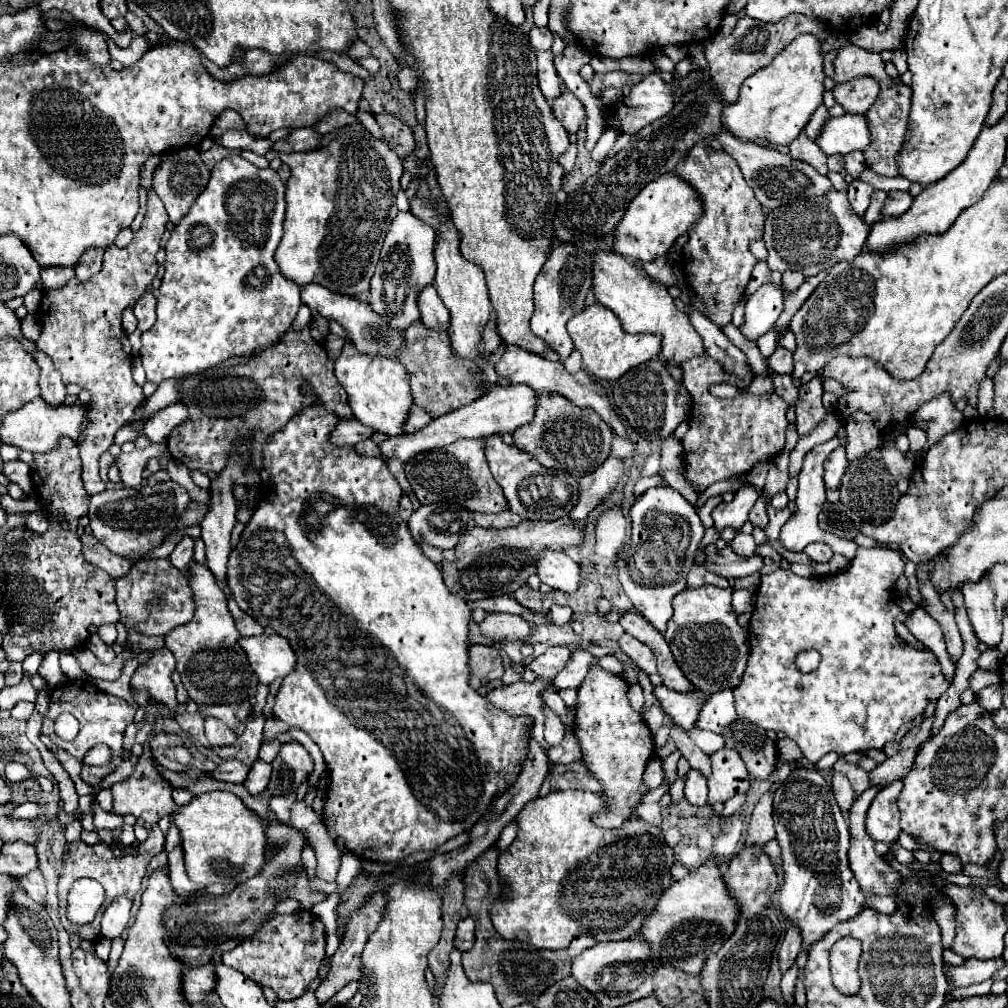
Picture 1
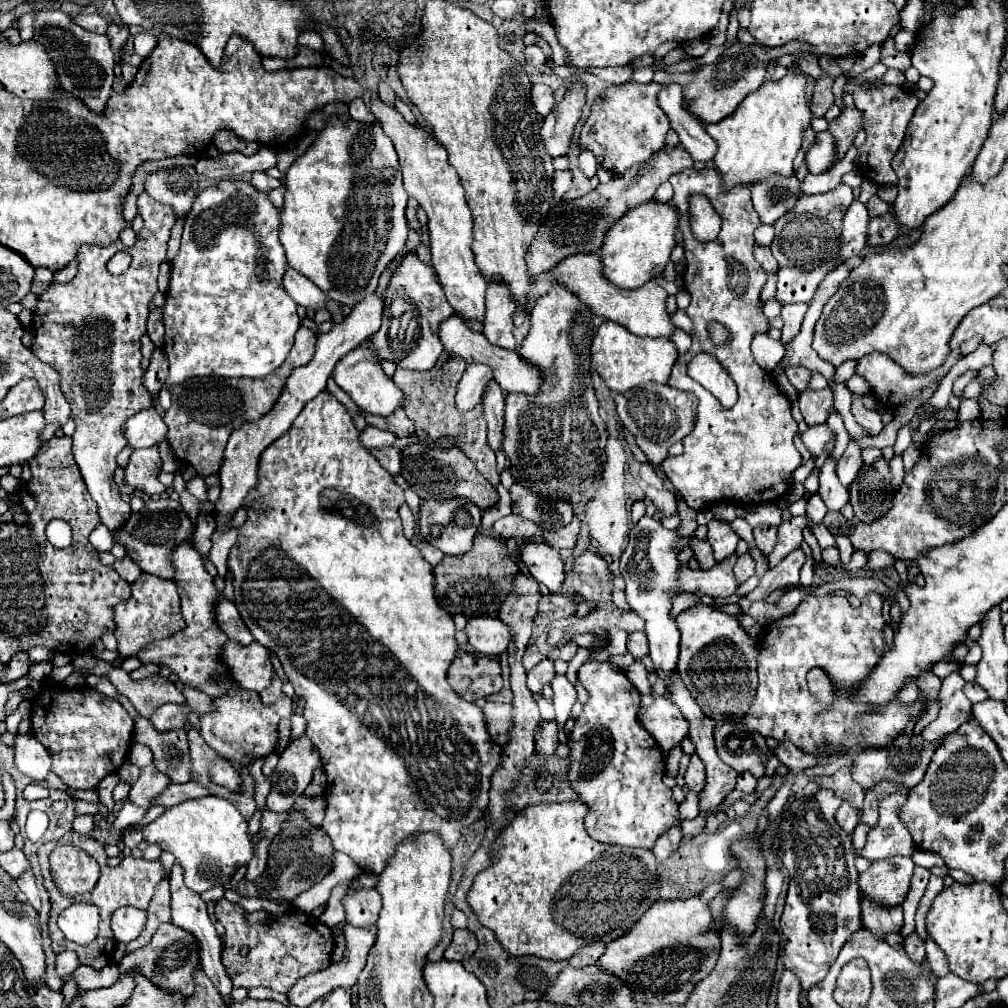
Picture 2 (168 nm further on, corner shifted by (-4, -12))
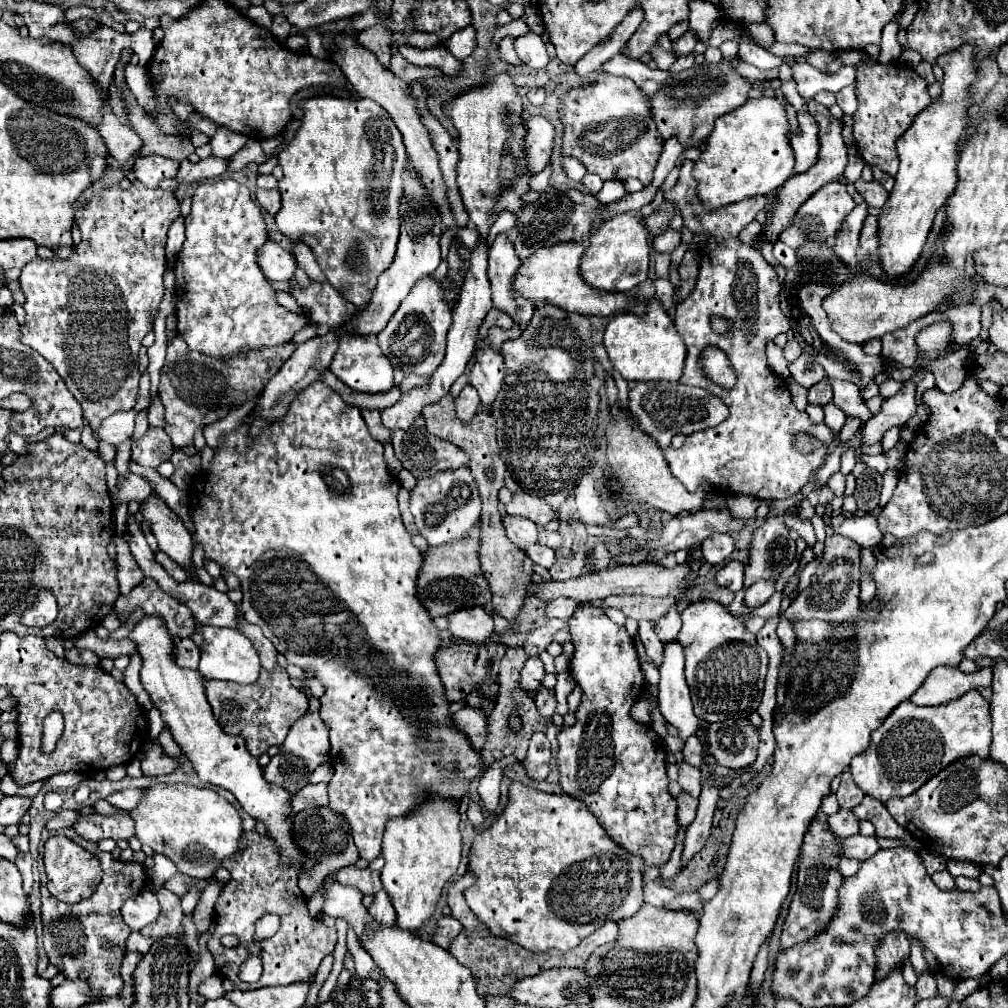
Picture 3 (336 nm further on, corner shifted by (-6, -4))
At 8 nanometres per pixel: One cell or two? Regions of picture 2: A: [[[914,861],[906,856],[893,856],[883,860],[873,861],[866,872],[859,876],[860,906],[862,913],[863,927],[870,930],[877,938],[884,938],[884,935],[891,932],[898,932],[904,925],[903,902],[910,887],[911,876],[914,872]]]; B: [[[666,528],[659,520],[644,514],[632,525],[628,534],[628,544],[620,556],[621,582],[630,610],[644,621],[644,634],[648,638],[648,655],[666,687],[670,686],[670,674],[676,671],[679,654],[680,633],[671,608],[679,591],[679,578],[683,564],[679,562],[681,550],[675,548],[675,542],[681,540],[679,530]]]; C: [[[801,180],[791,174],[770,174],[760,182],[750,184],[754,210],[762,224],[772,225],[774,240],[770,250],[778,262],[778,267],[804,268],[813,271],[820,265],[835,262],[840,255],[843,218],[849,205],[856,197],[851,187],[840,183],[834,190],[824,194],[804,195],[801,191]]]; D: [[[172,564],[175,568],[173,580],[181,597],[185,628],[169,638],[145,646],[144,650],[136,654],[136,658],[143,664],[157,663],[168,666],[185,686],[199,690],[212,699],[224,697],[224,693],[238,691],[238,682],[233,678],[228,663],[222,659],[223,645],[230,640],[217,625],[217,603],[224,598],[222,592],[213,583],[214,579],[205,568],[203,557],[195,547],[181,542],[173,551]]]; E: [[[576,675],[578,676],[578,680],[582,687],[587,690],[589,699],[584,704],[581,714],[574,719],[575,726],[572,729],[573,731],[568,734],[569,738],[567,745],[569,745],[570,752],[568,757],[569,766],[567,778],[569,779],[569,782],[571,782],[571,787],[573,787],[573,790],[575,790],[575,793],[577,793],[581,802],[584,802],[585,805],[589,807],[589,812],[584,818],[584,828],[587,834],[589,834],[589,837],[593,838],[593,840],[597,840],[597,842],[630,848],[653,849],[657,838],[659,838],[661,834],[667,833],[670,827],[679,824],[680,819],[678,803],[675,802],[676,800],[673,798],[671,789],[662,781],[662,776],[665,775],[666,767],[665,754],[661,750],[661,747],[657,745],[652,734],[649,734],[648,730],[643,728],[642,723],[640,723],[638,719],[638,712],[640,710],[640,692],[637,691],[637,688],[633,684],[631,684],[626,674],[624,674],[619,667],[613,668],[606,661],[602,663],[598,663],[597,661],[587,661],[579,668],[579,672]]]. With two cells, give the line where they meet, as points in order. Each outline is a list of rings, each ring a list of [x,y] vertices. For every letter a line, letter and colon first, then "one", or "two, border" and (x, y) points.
A: two, border (861, 896), (871, 897), (882, 904), (901, 905)
B: one
C: two, border (804, 196), (789, 210), (772, 225)
D: one
E: one

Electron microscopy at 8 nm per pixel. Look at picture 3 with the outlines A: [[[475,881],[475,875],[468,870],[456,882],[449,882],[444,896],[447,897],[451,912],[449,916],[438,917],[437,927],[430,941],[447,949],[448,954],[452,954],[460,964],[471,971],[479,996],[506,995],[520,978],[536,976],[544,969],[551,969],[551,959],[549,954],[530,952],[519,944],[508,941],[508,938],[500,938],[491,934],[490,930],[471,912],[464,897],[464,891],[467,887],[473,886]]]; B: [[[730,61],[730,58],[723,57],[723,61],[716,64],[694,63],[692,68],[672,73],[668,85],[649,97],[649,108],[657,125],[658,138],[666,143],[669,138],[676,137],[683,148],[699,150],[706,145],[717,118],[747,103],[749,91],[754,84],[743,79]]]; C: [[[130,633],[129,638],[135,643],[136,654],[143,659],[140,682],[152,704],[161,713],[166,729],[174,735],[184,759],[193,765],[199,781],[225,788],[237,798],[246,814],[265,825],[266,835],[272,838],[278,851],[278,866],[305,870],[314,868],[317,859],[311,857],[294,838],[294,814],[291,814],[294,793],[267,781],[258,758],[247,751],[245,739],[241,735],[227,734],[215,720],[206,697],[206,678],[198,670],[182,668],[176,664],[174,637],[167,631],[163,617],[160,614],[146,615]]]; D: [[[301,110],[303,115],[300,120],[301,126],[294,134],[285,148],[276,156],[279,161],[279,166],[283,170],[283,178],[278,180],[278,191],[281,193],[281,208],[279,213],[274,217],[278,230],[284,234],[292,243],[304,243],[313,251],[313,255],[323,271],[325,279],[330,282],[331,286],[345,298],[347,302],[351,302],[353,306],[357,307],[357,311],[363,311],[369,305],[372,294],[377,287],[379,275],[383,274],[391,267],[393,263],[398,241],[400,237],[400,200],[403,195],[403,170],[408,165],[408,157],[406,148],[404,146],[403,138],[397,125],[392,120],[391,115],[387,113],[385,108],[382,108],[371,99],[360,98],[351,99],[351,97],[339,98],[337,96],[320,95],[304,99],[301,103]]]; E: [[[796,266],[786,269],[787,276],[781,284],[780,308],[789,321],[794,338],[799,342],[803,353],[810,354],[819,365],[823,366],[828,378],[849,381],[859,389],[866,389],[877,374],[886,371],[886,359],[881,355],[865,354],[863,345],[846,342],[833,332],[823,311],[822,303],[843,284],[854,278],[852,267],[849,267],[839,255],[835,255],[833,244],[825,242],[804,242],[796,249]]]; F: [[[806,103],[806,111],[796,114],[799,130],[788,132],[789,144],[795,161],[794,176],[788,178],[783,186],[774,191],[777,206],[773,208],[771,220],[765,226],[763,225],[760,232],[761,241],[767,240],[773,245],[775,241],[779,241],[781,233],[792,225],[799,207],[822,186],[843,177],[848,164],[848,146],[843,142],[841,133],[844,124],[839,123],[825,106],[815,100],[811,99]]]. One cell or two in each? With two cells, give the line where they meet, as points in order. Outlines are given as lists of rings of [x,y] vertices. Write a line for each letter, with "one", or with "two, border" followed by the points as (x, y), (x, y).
A: two, border (450, 915), (459, 923), (462, 929), (449, 943), (447, 948)
B: one
C: one
D: one
E: one
F: two, border (805, 111), (816, 122), (818, 127), (818, 152), (816, 159), (805, 171), (794, 173)

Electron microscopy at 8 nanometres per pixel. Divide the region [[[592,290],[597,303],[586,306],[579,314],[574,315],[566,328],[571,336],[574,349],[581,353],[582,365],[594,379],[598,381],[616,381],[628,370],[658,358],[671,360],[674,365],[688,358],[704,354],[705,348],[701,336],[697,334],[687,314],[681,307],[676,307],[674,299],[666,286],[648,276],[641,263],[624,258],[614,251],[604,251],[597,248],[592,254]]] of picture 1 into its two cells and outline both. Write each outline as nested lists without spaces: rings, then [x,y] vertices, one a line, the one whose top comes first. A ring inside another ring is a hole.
[[[599,248],[591,255],[594,297],[598,304],[617,315],[626,332],[660,334],[662,352],[659,358],[671,360],[677,366],[685,359],[705,353],[701,336],[693,328],[687,314],[681,307],[676,307],[666,286],[648,276],[640,262]]]
[[[594,303],[579,314],[574,315],[567,324],[574,349],[581,353],[582,365],[598,381],[616,381],[628,370],[650,360],[656,360],[662,352],[660,334],[626,332],[617,315],[602,304]]]

